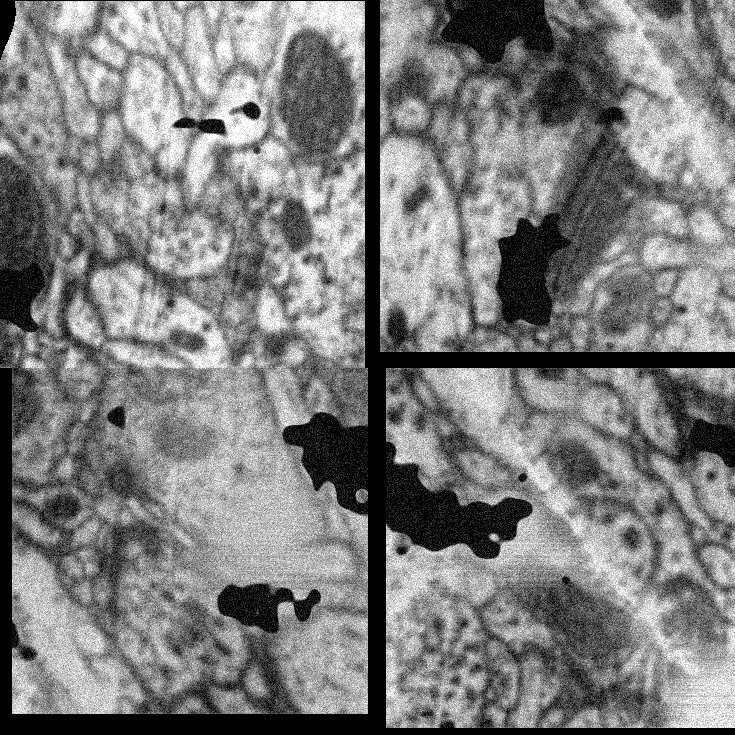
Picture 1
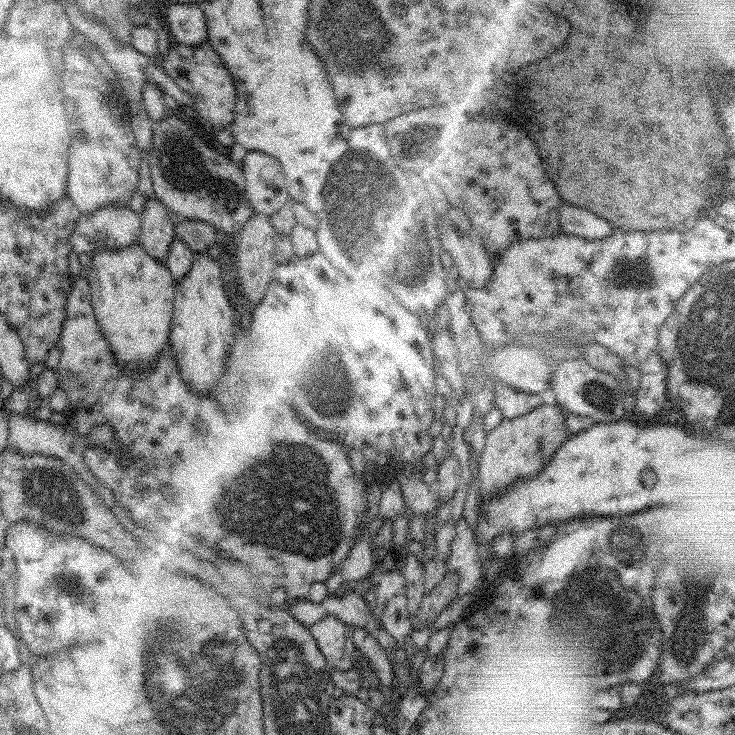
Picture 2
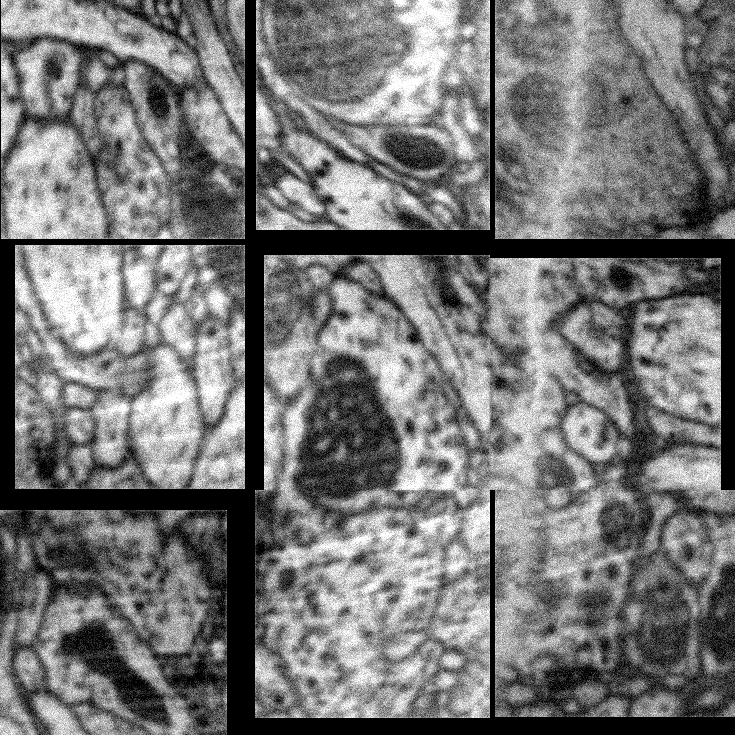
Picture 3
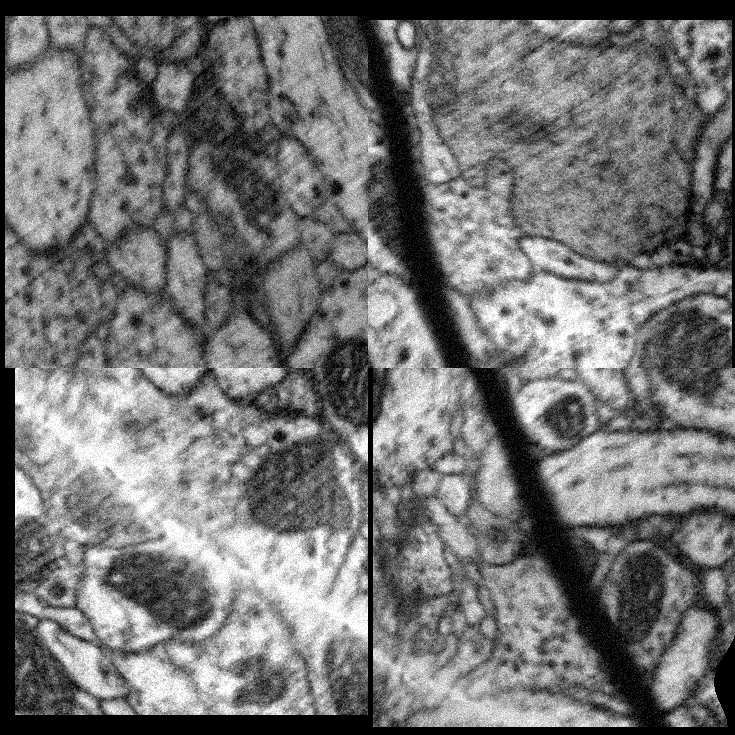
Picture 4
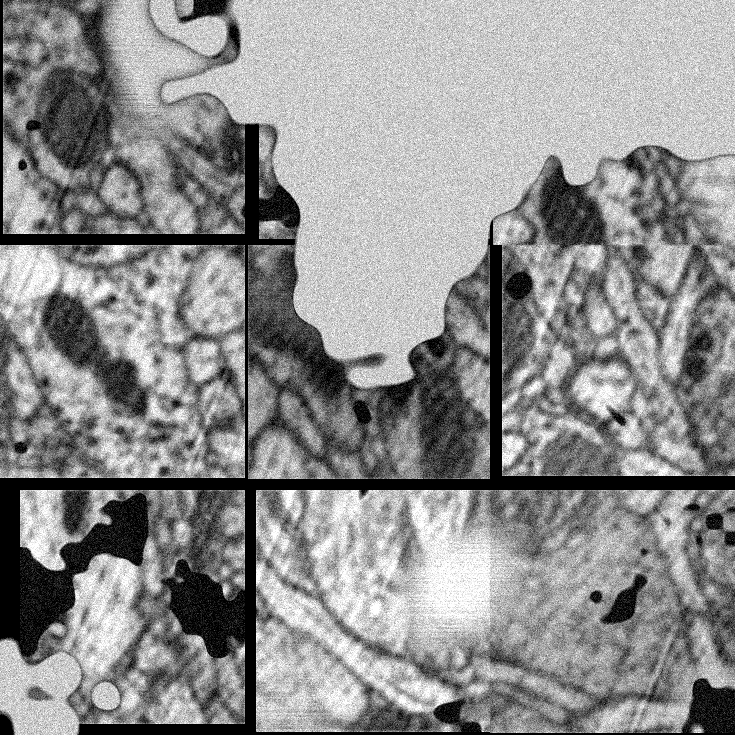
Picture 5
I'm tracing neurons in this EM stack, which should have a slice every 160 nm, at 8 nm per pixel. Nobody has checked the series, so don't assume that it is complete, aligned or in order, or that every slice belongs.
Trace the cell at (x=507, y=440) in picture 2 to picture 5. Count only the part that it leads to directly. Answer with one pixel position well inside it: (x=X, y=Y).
(x=223, y=294)

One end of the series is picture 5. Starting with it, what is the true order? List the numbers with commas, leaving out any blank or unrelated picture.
5, 1, 3, 4, 2

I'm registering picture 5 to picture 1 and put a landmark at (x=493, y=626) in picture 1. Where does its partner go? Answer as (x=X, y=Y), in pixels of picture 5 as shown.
(x=212, y=376)

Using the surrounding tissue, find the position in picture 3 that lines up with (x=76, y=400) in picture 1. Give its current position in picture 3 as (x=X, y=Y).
(x=430, y=50)

